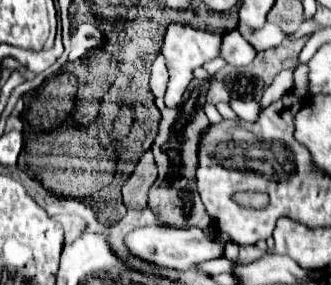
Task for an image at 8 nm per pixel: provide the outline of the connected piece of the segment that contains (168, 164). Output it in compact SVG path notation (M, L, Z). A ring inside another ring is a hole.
M190 97L178 109L162 109L160 113L162 113L160 129L152 145L152 153L158 165L158 177L148 191L148 205L164 227L178 227L178 229L198 227L198 229L204 229L208 237L216 237L214 223L206 215L194 185L198 139L200 139L200 133L208 127L208 119L202 111L202 101Z

